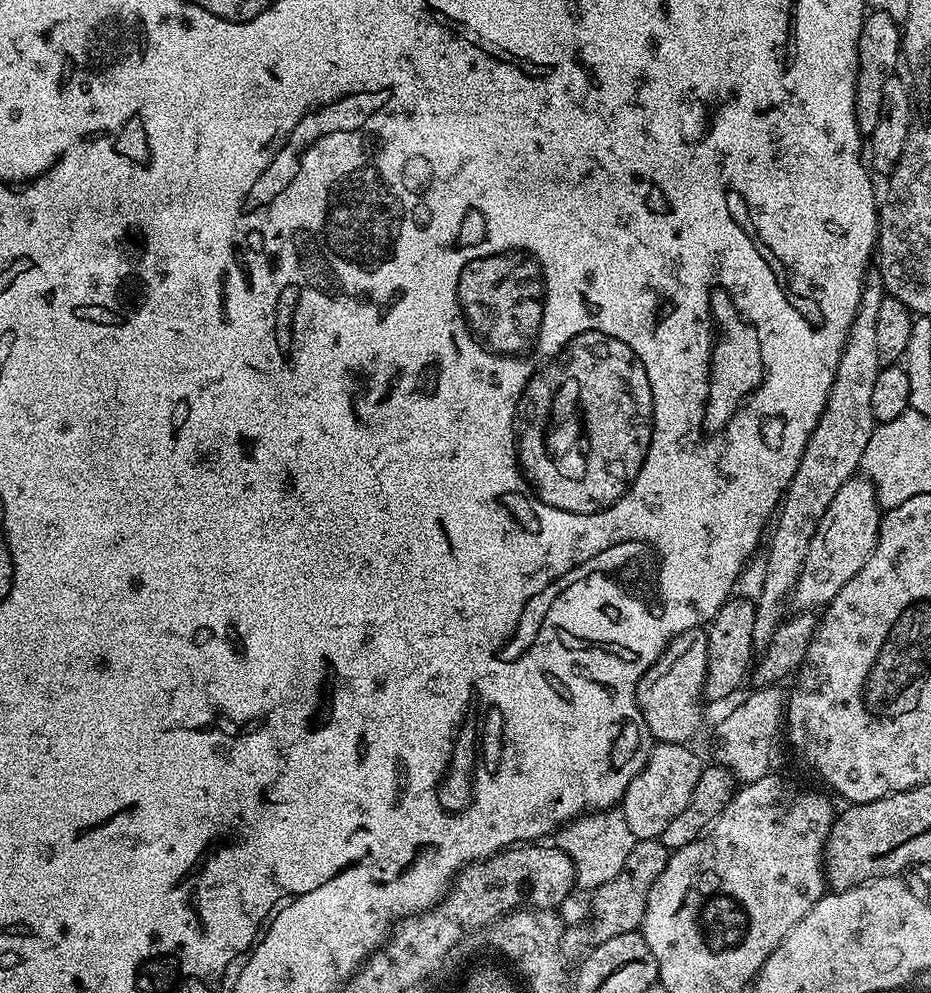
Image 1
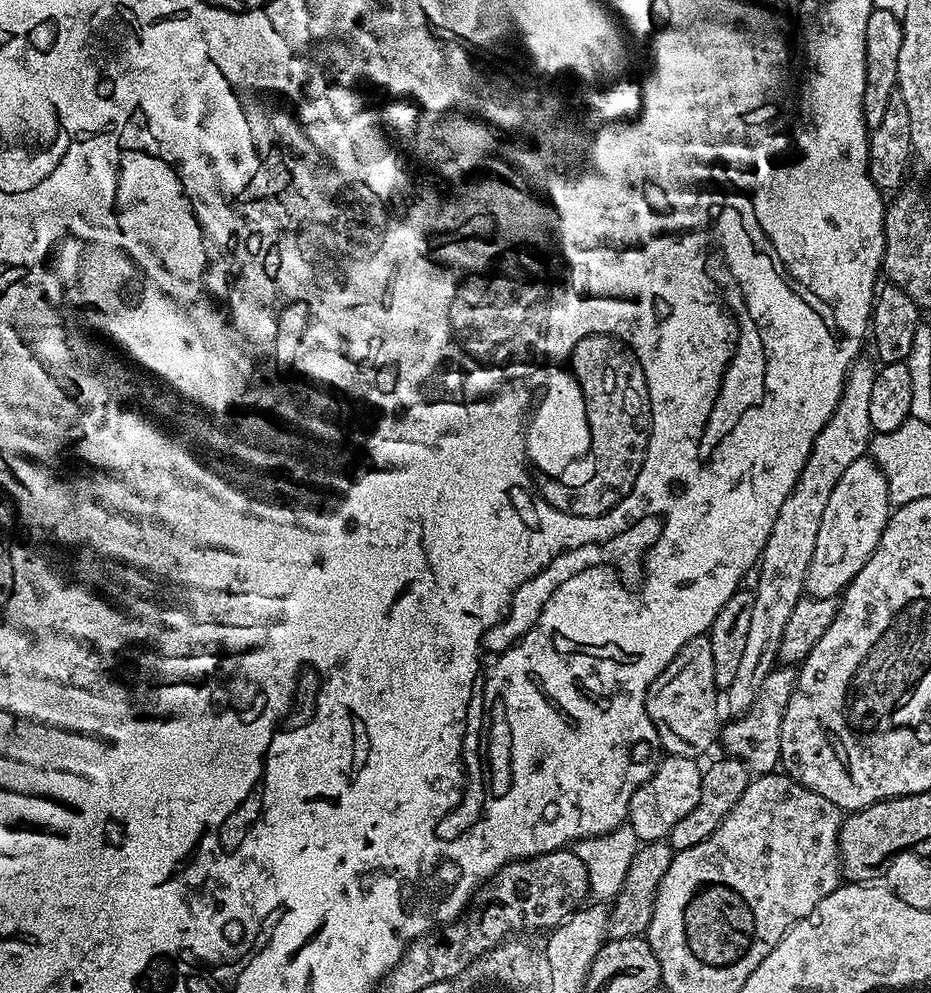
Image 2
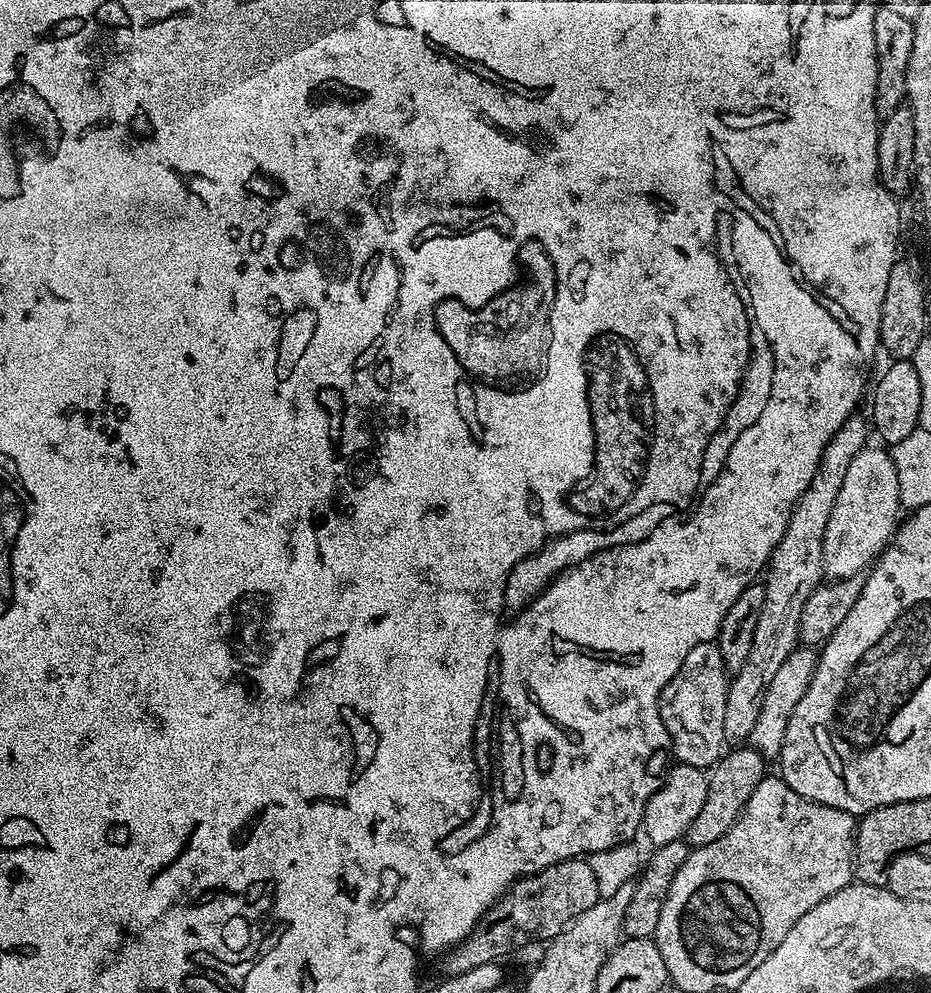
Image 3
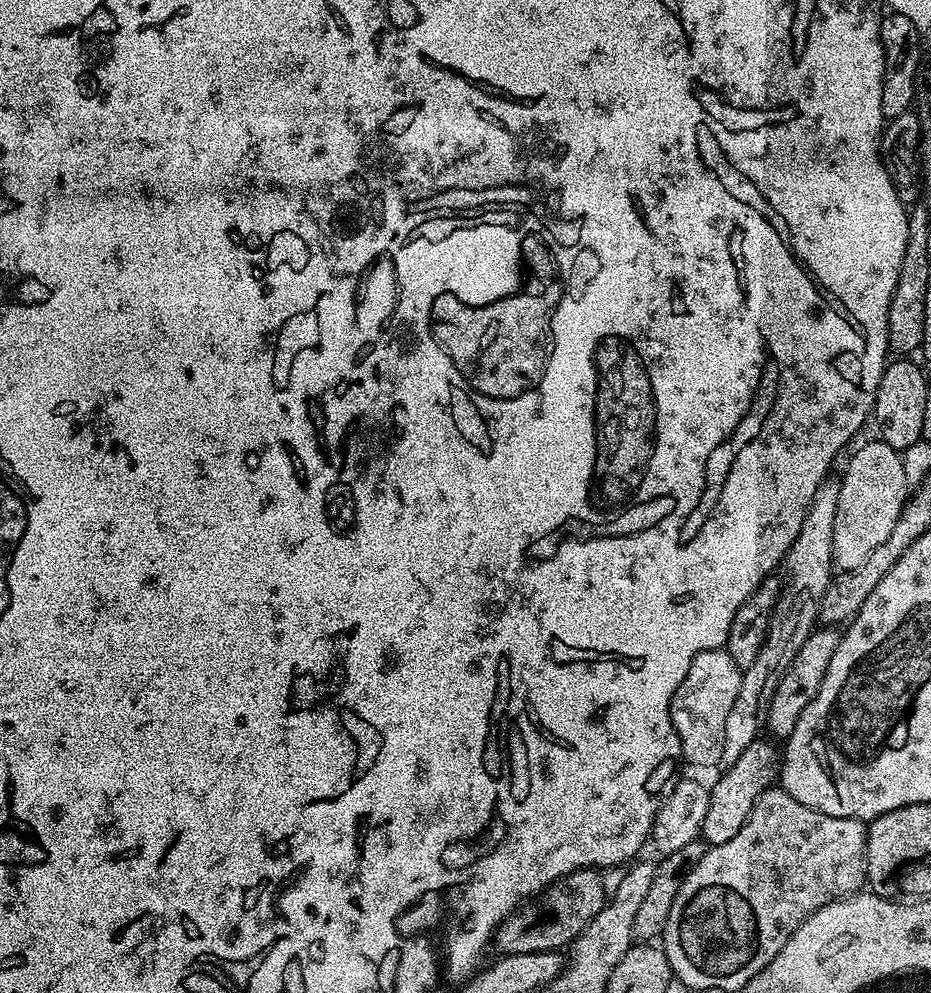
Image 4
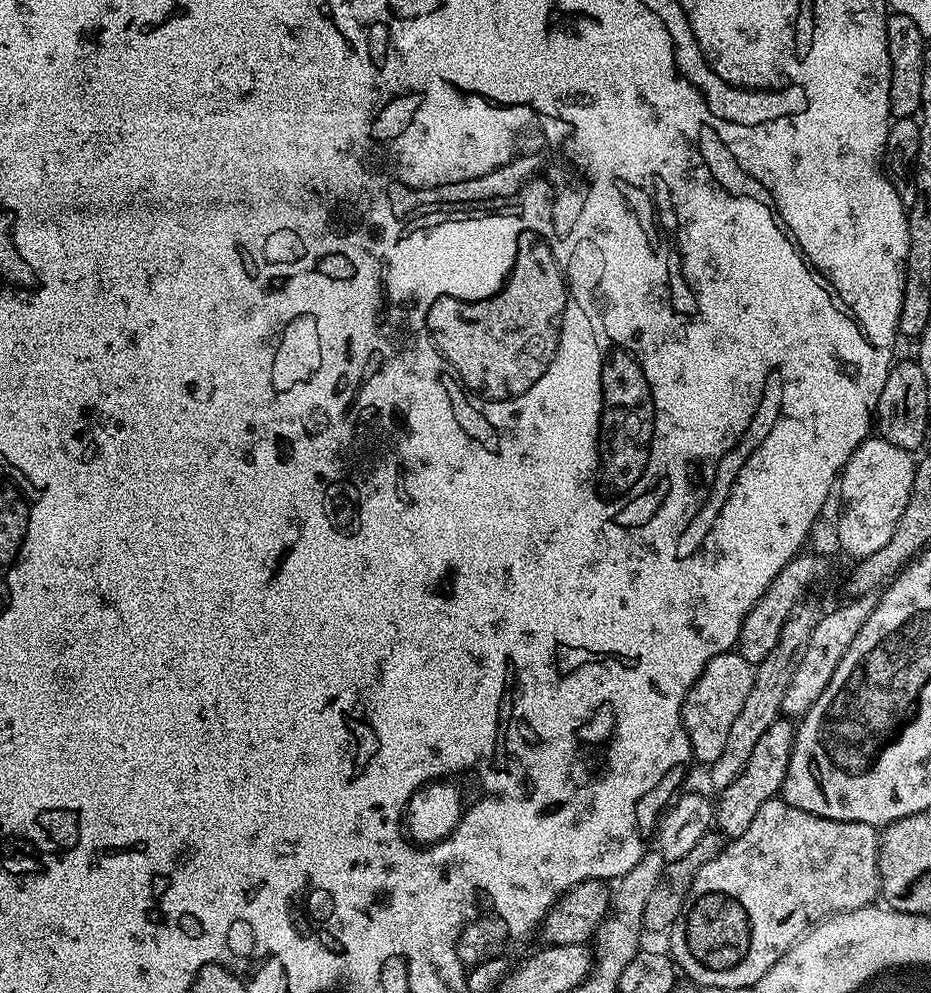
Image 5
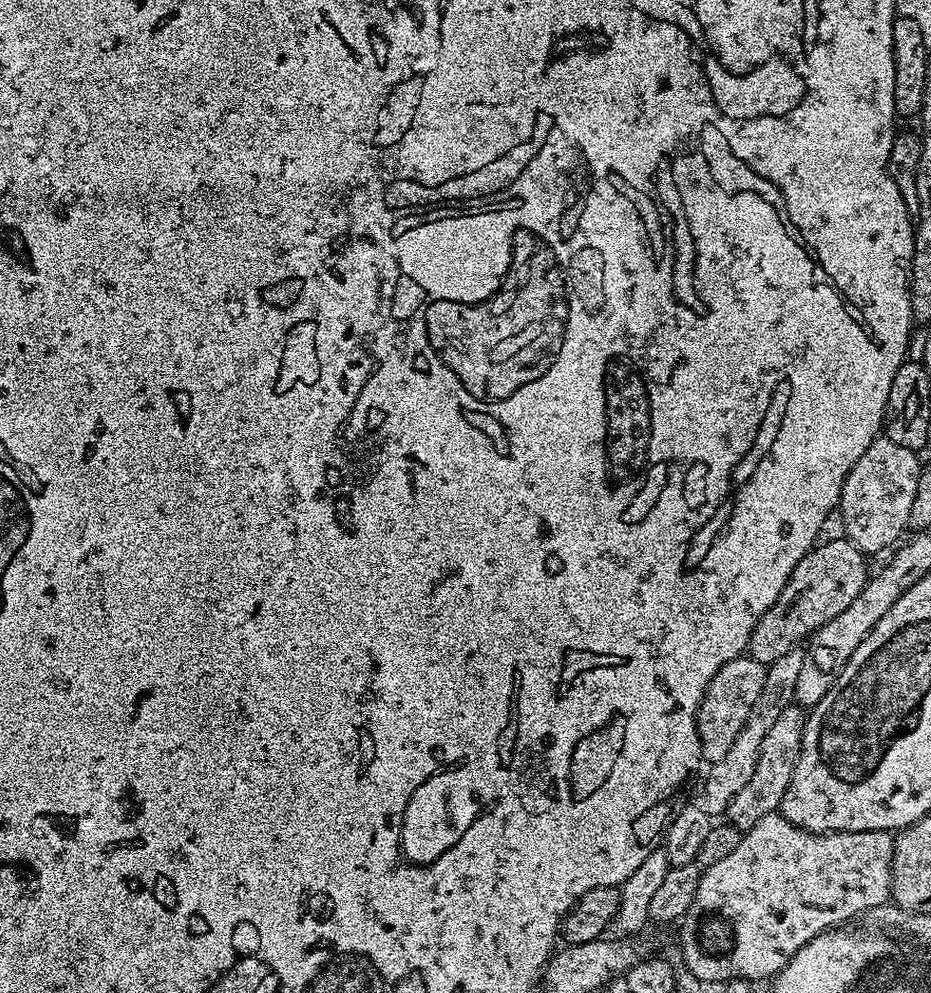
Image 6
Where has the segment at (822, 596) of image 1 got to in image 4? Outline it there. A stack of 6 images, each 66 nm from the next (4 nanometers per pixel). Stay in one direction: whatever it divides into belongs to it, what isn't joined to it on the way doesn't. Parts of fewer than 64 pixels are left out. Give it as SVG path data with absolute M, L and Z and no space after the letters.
M879 438L862 445L849 458L839 481L832 559L837 569L852 572L890 538L890 530L894 530L894 522L898 522L898 514L902 514L904 503L910 497L910 485L906 482L903 455Z

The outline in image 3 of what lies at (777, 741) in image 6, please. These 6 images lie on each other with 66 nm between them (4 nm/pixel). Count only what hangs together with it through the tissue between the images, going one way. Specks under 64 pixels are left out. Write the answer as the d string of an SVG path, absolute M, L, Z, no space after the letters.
M736 746L733 748L736 748L733 752L731 750L725 751L711 769L708 776L706 803L702 806L702 811L698 813L698 818L694 818L694 822L690 822L690 826L684 831L683 839L689 849L710 846L710 842L718 842L718 838L722 838L722 834L726 834L726 830L730 830L730 826L734 826L734 822L740 817L740 812L746 806L750 794L754 794L754 786L758 786L758 782L764 780L766 775L764 755L751 746Z

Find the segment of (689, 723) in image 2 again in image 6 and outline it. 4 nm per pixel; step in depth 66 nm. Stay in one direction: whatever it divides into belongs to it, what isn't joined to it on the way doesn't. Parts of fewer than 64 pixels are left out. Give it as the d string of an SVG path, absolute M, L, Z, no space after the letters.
M742 655L726 662L718 674L708 683L708 689L696 711L696 725L700 739L700 755L709 765L722 762L734 746L734 738L750 718L750 710L754 710L754 702L758 702L758 694L764 689L765 665L759 664L753 656Z

